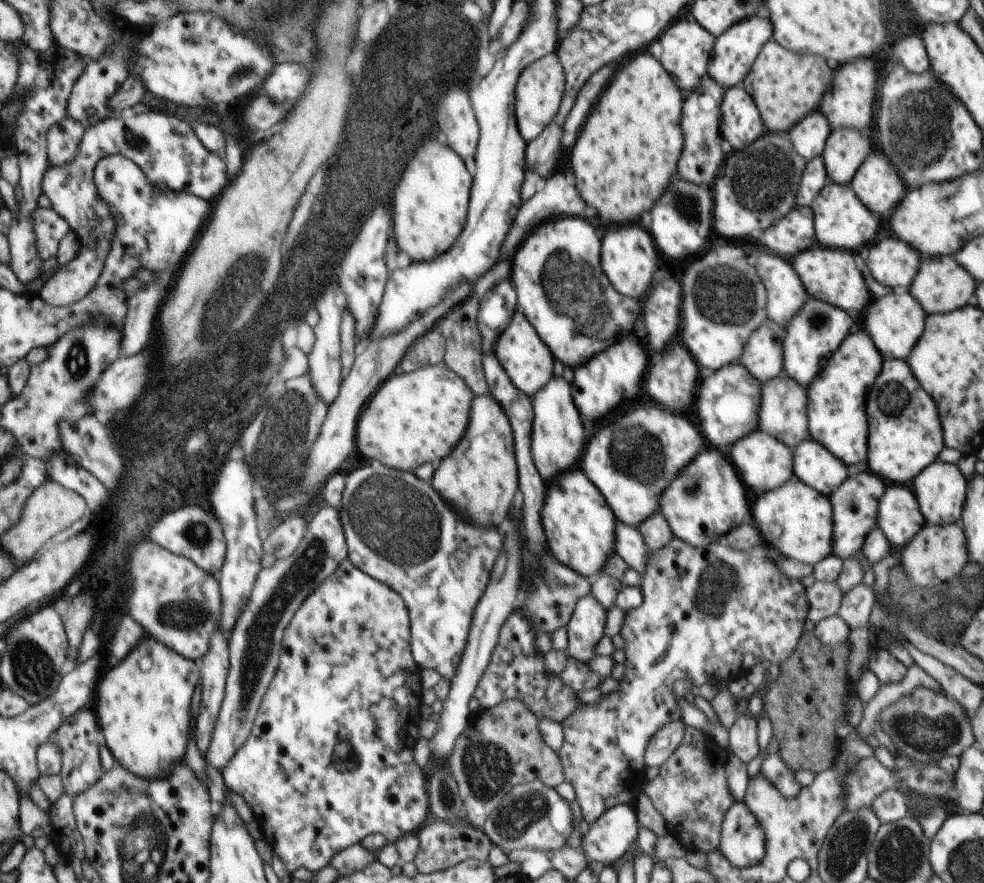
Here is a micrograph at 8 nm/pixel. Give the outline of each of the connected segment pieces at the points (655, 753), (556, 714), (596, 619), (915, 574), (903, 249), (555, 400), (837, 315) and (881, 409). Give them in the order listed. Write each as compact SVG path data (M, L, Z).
M682 720L665 724L648 740L644 752L645 766L660 766L680 746L686 726Z
M515 609L502 625L488 666L478 681L473 696L483 709L498 706L504 700L518 699L539 720L554 720L562 724L582 702L578 699L576 690L566 686L560 676L552 676L546 670L544 654L535 648L538 634L518 610Z
M594 596L582 597L566 626L566 652L570 658L588 664L596 656L596 644L604 638L606 611Z
M960 523L944 525L925 524L922 530L906 544L900 554L900 564L906 572L906 576L920 588L938 586L942 582L948 582L959 576L968 561L968 548L966 548L966 536Z
M888 236L868 250L863 256L876 282L894 290L907 290L914 282L923 257L910 244Z
M552 377L552 380L540 388L532 396L532 419L531 451L534 456L534 464L542 478L550 478L556 472L562 473L568 466L572 466L578 460L578 454L584 446L586 428L582 424L580 413L572 400L571 384L563 378Z
M809 298L806 304L796 312L796 316L786 325L784 338L783 373L794 378L798 384L808 386L818 373L828 364L829 357L838 350L842 341L853 329L852 318L842 308L835 308L822 300Z
M883 359L882 372L866 398L868 416L868 469L887 484L912 482L924 468L938 460L944 446L942 422L934 400L918 388L907 360Z

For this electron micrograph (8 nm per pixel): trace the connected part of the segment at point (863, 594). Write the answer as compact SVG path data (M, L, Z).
M864 582L858 583L842 598L837 615L851 630L868 626L875 600L874 590Z

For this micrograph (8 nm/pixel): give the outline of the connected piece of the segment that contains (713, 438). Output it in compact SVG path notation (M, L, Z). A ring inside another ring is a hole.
M740 363L728 364L713 371L714 374L699 378L696 389L696 414L700 422L700 432L714 446L732 446L751 432L758 431L758 414L762 398L762 382L756 380Z

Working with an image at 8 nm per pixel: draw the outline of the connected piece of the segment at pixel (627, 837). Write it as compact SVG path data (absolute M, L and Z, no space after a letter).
M619 804L607 810L583 836L582 848L588 861L611 865L638 840L638 818L634 805Z

